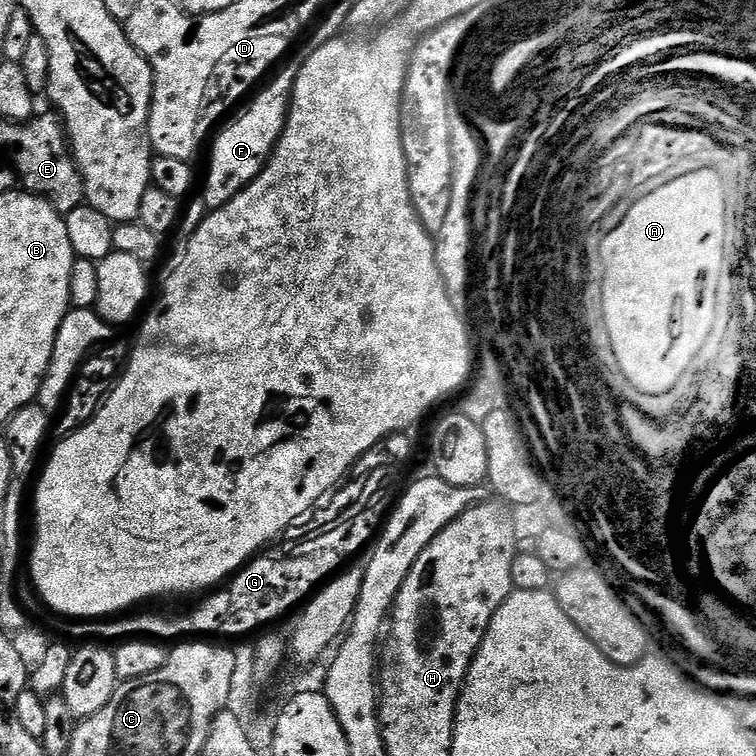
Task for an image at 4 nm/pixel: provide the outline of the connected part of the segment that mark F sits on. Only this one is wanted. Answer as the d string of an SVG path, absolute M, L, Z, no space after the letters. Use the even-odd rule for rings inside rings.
M288 66L281 67L275 73L271 83L262 90L265 91L255 98L248 110L233 124L225 123L215 133L211 141L211 144L213 143L212 161L208 164L208 177L204 180L205 209L211 210L226 206L230 198L234 198L246 185L254 182L254 178L258 178L261 170L268 165L268 159L272 157L276 143L280 141L284 127L288 125L288 109L292 98L293 83L293 69L288 69Z

